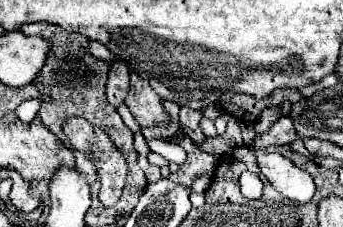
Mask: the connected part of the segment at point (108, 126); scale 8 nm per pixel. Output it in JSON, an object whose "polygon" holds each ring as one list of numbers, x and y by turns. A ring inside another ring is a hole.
{"polygon":[[37,22,37,24,25,24,19,28,25,36,43,36,45,40,51,42,53,46,53,52,49,54,49,60,45,64,45,68,41,70,41,76,39,76,39,82,43,86,43,90,53,98,51,102,47,104,41,104,39,110,39,116,43,124,53,133,65,146,69,146,69,140,63,132,63,124,67,118,71,116,81,116,85,120,89,120,95,128,101,128,109,138,111,142,125,154,125,158,129,160,129,168,131,168,131,174,135,178,135,168,137,168,137,150,133,146,133,132,123,124,121,116,117,114,117,110,107,102,107,96,105,96,105,82,107,82,107,72,109,72,109,64,103,62,103,60,97,60,93,58,89,52,87,52,87,38,81,36,81,34,75,34,75,32,67,32,63,30,61,26,53,26,53,24,45,24,45,22],[71,42,77,42,77,58,71,58,67,50,63,50,65,44,71,44]]}

